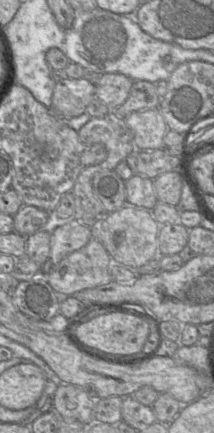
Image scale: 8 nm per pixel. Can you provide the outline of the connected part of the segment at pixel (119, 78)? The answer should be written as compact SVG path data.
M120 73L103 74L95 85L95 97L110 110L115 110L129 96L133 82L131 78Z

